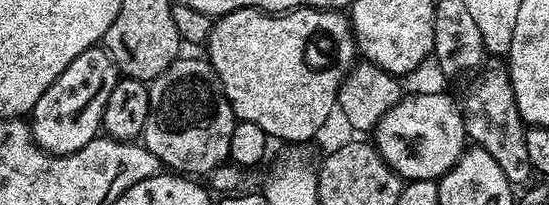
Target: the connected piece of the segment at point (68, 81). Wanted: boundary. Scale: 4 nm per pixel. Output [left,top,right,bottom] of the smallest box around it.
[29,48,117,154]

